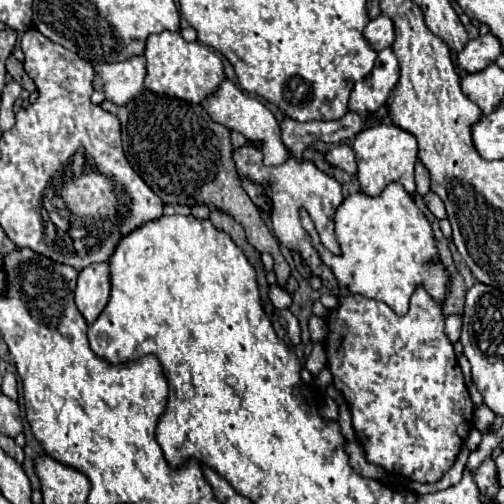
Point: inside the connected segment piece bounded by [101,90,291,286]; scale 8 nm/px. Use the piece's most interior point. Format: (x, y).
(184, 157)

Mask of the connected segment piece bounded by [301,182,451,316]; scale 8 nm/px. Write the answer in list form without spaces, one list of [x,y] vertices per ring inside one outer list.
[[[389,184],[375,198],[355,192],[343,200],[335,214],[335,236],[341,244],[341,256],[321,250],[319,236],[305,210],[301,210],[301,222],[311,234],[323,262],[333,270],[339,284],[347,286],[349,292],[381,300],[399,316],[407,314],[409,298],[419,286],[425,288],[439,306],[447,302],[451,276],[447,266],[441,262],[431,224],[401,184]]]

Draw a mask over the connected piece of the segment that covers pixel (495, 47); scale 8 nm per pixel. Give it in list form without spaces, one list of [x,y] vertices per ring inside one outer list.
[[[485,34],[477,36],[475,40],[469,40],[467,48],[463,48],[463,52],[457,54],[457,64],[465,72],[475,74],[493,64],[499,54],[501,54],[501,42],[493,34]]]

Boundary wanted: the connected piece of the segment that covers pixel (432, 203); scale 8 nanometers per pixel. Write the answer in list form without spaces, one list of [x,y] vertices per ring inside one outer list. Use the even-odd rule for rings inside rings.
[[[435,192],[425,194],[425,196],[423,196],[423,202],[425,202],[425,206],[433,212],[433,216],[435,216],[437,220],[445,218],[445,208],[443,208],[443,202],[441,202],[441,198],[439,198]]]

